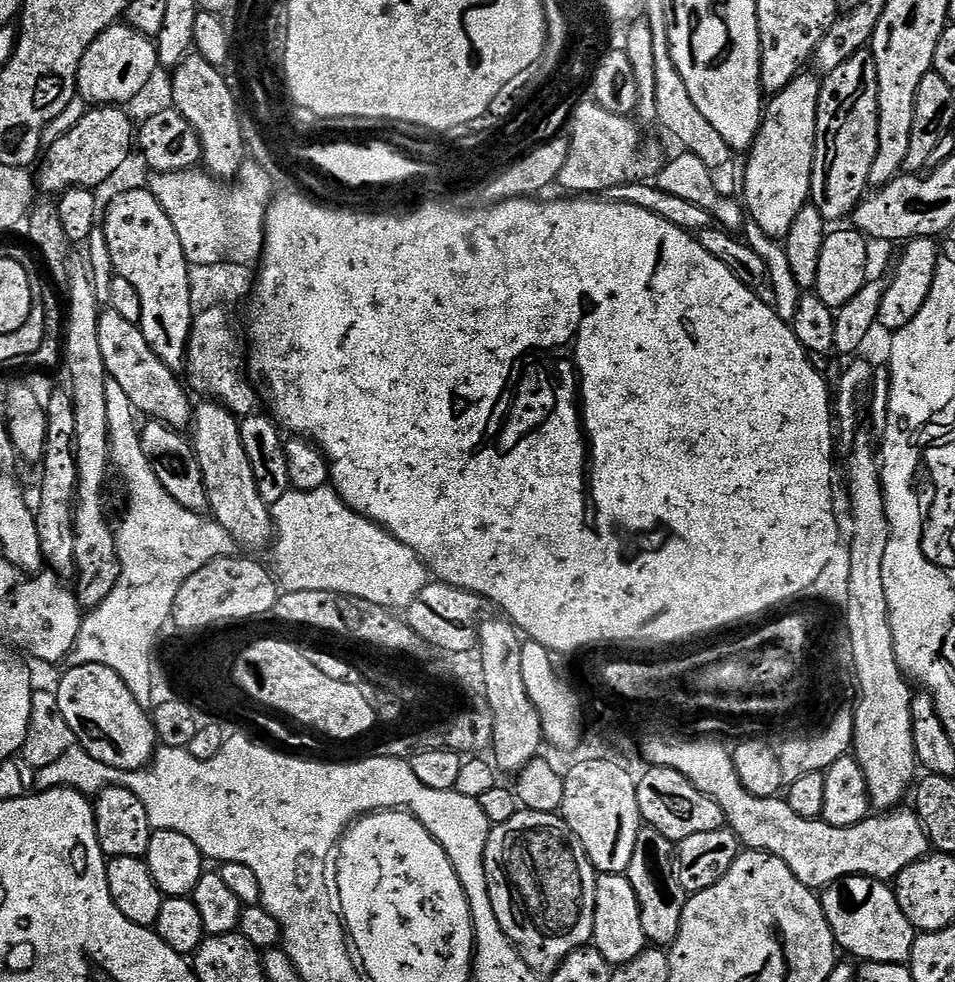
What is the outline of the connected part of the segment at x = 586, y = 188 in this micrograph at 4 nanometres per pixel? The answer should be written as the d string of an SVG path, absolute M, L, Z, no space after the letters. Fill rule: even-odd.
M584 98L570 117L572 136L567 137L568 153L558 181L568 194L602 194L610 186L622 186L647 181L662 167L660 148L648 144L644 148L641 125L635 119L604 110L596 99Z

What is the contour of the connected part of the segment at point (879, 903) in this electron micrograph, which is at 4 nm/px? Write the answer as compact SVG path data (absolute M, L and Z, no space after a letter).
M848 876L838 884L829 884L822 892L822 903L837 945L844 948L860 962L874 964L908 964L912 958L917 931L902 914L902 906L898 906L898 898L891 883L876 879L875 876Z

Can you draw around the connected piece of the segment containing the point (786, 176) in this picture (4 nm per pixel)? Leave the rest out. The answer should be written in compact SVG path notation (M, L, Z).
M801 74L791 80L782 91L775 93L767 105L764 122L751 152L747 153L748 165L744 168L744 196L742 204L747 215L768 236L783 238L788 235L794 218L809 203L812 195L812 163L816 157L816 123L821 81L809 74Z

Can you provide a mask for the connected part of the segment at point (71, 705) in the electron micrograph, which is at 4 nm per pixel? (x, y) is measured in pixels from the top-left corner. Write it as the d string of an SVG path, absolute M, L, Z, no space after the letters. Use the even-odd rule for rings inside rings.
M91 664L69 667L67 671L54 691L62 716L70 722L75 743L98 758L98 762L106 762L124 772L147 768L158 747L149 709L137 702L126 682L107 666Z

